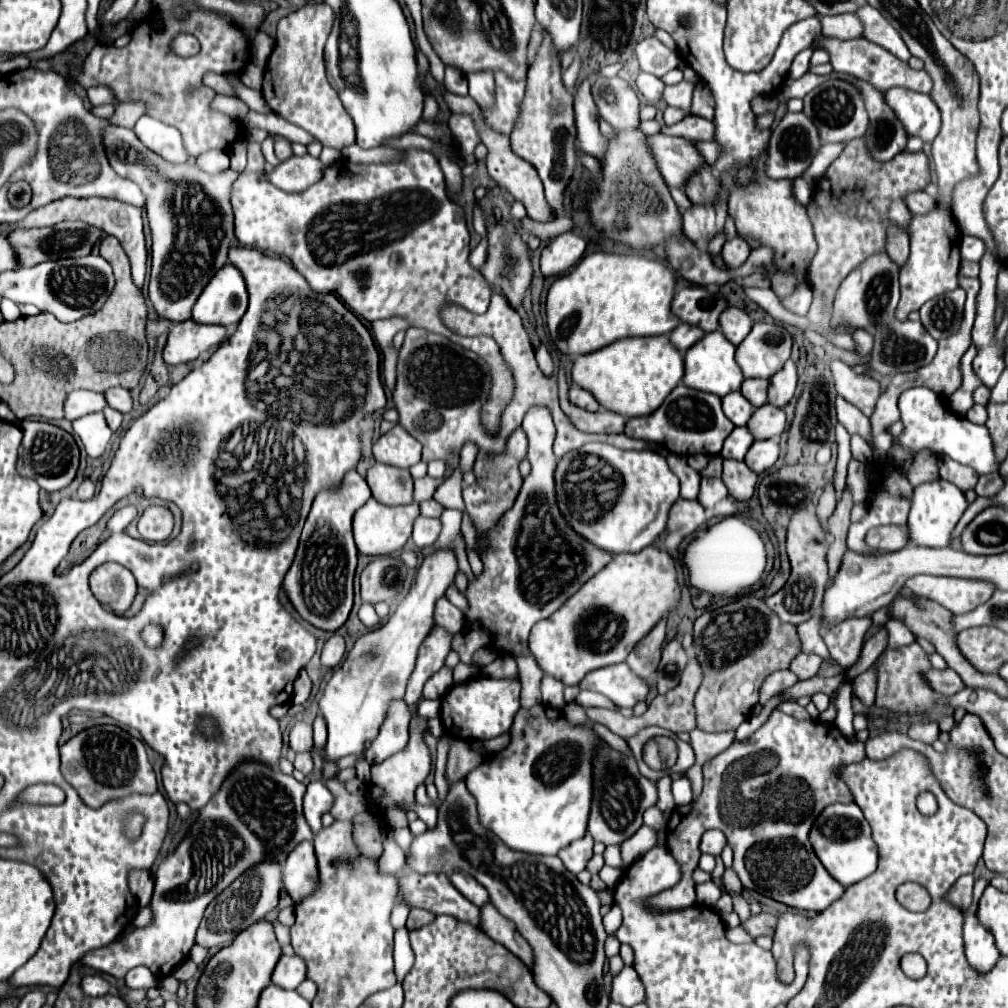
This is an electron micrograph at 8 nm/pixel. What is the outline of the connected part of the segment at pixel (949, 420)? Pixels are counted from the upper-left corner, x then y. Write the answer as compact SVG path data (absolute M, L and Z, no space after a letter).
M914 386L902 392L898 400L900 420L904 424L904 432L892 442L902 446L910 454L918 454L922 450L930 450L936 456L948 456L964 466L970 466L978 474L992 474L1000 470L1000 460L994 452L994 442L986 426L978 426L966 418L958 418L942 398L926 386Z

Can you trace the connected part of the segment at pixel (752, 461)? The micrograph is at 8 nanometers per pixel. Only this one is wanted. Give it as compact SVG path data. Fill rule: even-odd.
M768 438L768 440L756 440L752 444L752 448L748 450L744 462L748 464L748 468L752 468L754 472L764 472L768 468L774 466L774 462L780 456L780 440L778 438Z

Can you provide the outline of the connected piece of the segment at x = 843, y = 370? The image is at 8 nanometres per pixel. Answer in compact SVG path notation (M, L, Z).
M838 358L830 360L830 370L832 370L836 392L844 396L848 402L852 402L854 406L858 406L866 416L870 416L878 400L880 382L872 380L870 376L854 374L850 366Z

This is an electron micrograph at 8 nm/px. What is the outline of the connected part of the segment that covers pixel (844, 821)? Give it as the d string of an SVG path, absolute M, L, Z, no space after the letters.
M854 802L830 804L816 818L810 830L810 842L824 868L830 872L830 876L836 878L846 888L870 876L878 866L878 848L872 840L870 824L866 822L862 810Z

